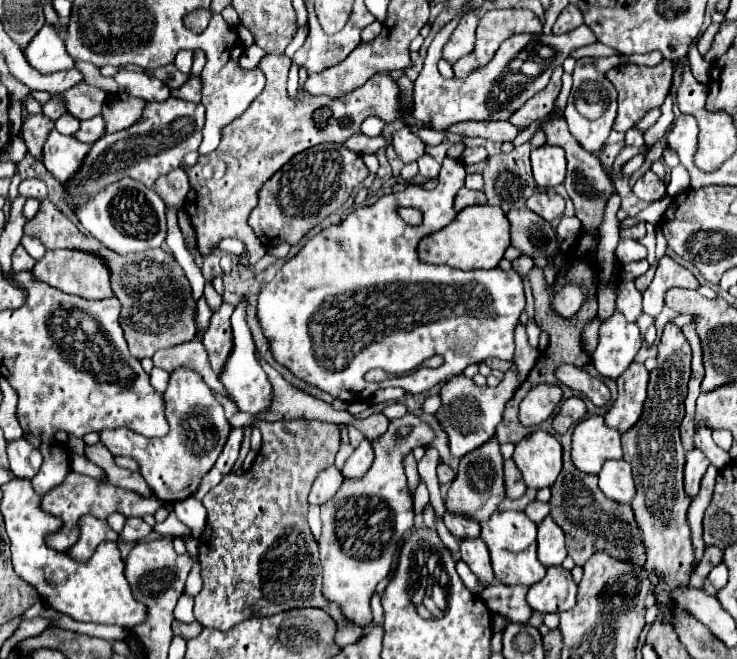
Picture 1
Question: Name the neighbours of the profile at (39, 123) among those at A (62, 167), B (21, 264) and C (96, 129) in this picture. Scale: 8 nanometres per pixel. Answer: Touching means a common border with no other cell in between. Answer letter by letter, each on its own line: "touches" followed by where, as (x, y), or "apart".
A: touches (44, 142)
B: apart
C: apart

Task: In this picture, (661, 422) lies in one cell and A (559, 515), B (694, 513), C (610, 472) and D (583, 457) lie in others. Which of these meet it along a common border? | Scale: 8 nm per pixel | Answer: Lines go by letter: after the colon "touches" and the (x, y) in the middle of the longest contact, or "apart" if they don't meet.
A: touches (639, 532)
B: touches (690, 530)
C: touches (633, 477)
D: touches (621, 446)

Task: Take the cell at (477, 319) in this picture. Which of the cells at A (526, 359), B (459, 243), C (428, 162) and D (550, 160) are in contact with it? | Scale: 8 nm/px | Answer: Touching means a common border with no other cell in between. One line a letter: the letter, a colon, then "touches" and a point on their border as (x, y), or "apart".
A: touches (514, 341)
B: touches (444, 264)
C: touches (439, 171)
D: apart

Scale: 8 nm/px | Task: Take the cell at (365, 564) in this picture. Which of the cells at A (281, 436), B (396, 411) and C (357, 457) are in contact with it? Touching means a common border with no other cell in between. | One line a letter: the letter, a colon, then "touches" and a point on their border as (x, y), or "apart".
A: touches (321, 573)
B: touches (399, 417)
C: touches (370, 466)

